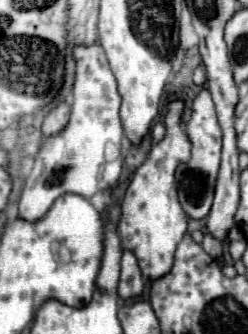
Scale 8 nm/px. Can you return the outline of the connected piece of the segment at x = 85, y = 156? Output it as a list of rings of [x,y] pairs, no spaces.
[[[76,44],[72,54],[76,62],[76,78],[70,120],[62,132],[48,136],[36,154],[34,168],[24,184],[18,206],[18,216],[24,220],[42,218],[52,202],[62,194],[74,192],[90,198],[96,192],[112,188],[122,170],[120,94],[106,54],[100,44]]]

